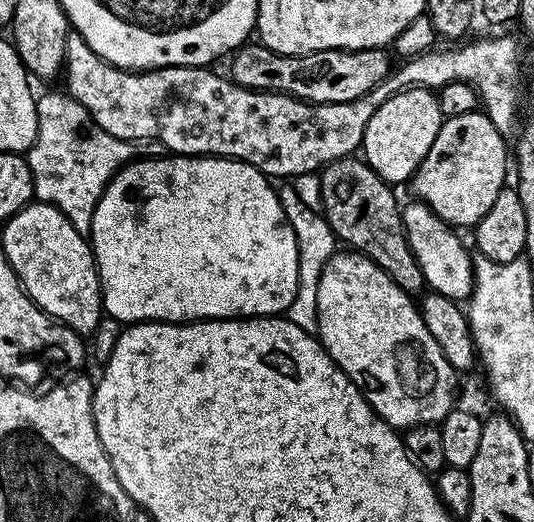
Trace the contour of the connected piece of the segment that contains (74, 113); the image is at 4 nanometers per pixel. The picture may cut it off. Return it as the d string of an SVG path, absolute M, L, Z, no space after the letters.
M60 91L60 93L47 93L44 95L44 97L40 96L36 103L36 113L37 113L37 119L39 122L37 123L37 133L36 133L36 141L32 143L31 148L27 150L25 156L27 158L27 162L29 163L29 167L31 170L33 170L35 175L35 197L38 198L40 202L47 203L50 202L52 199L59 199L55 197L67 197L71 193L71 189L67 185L62 185L59 181L51 181L51 177L55 177L59 173L59 169L75 169L71 173L71 177L75 181L79 181L83 177L83 173L79 169L87 169L87 205L79 205L76 207L75 210L70 210L69 216L71 221L79 228L80 233L87 235L91 232L91 211L92 209L95 209L97 207L97 203L101 199L101 195L103 194L103 189L106 187L108 181L111 180L112 177L115 176L117 170L122 166L124 163L130 163L134 160L136 160L137 153L135 153L135 149L139 149L138 156L143 159L150 158L152 155L158 154L160 152L161 146L159 142L157 141L141 141L138 142L138 145L136 145L136 142L134 141L122 141L121 139L117 139L113 135L109 135L109 131L105 131L101 127L97 127L97 123L92 119L92 117L89 115L89 111L85 111L85 107L81 107L81 103L77 103L74 101L72 97L70 97L66 92Z

